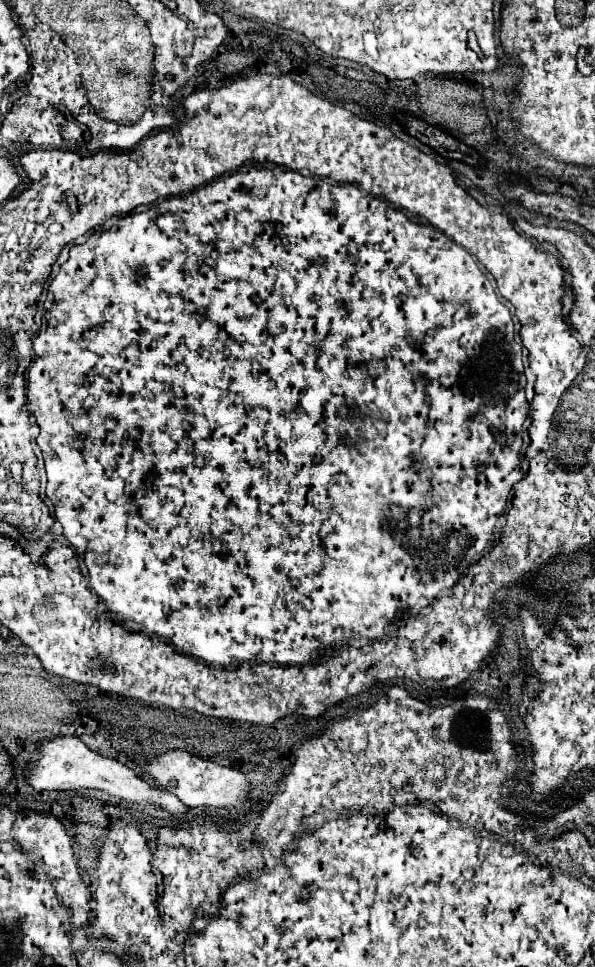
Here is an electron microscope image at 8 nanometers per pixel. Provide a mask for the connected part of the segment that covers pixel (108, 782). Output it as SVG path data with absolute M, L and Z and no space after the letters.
M55 737L51 743L43 743L43 749L39 753L35 767L31 769L29 779L37 791L87 791L87 789L95 789L95 791L101 791L109 797L117 797L117 799L125 801L127 805L151 803L155 807L165 809L167 813L171 813L175 817L189 811L187 805L183 805L173 793L141 779L127 765L123 765L115 759L97 755L77 737Z

